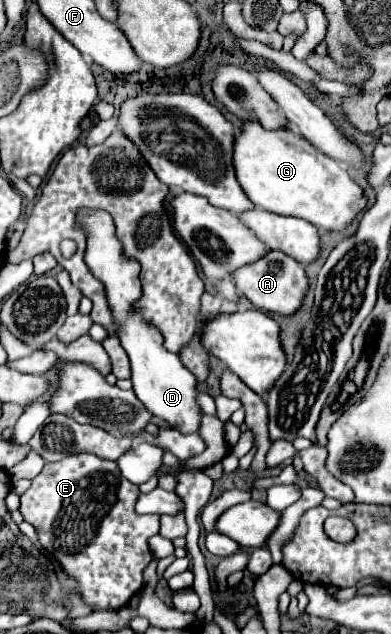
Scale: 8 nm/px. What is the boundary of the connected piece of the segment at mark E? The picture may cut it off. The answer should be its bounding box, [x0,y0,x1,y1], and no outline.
[19,453,159,611]

